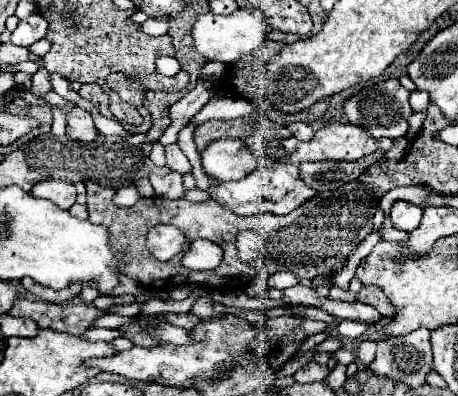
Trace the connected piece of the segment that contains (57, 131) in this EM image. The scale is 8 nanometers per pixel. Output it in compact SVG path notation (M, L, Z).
M51 106L54 113L54 123L52 123L52 133L56 137L64 137L66 135L66 115L57 107Z

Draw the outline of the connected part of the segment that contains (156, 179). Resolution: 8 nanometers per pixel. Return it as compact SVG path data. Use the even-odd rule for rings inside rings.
M170 171L165 176L152 174L148 179L159 197L180 199L186 192L183 185L183 176L176 171Z

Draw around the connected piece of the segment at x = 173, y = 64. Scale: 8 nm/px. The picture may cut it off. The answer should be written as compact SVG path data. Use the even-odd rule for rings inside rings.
M158 57L156 71L166 75L166 77L172 77L172 75L176 75L180 71L180 63L174 57Z

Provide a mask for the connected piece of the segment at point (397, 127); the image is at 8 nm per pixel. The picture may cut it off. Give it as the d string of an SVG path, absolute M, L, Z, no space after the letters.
M388 79L356 91L350 99L346 99L344 111L350 123L370 131L372 139L382 139L382 137L398 139L408 133L408 119L412 115L412 109L408 105L408 95L410 93L398 83L398 79Z

